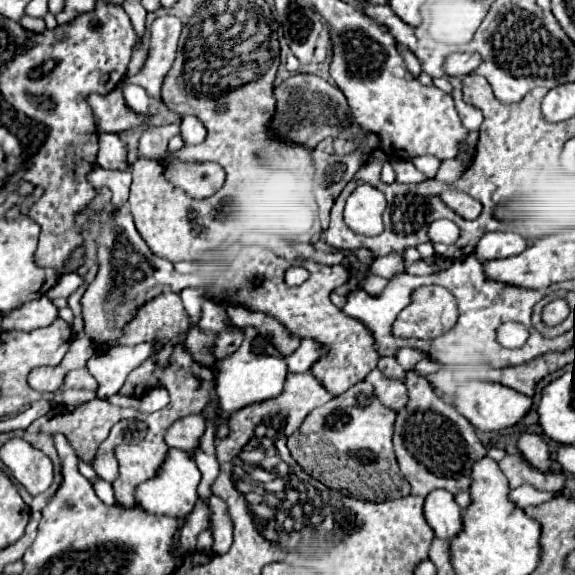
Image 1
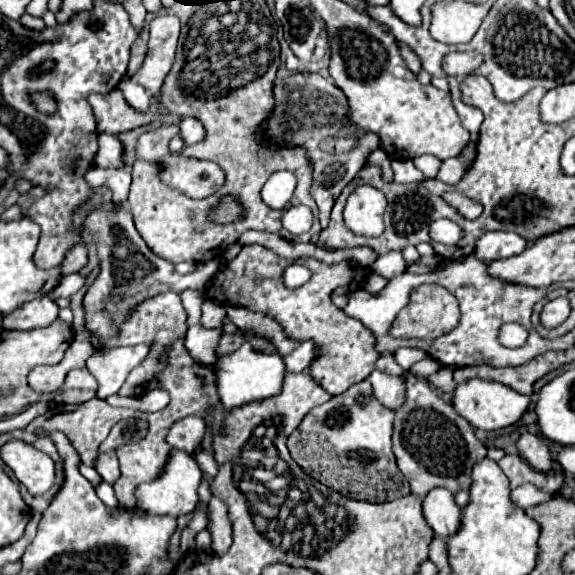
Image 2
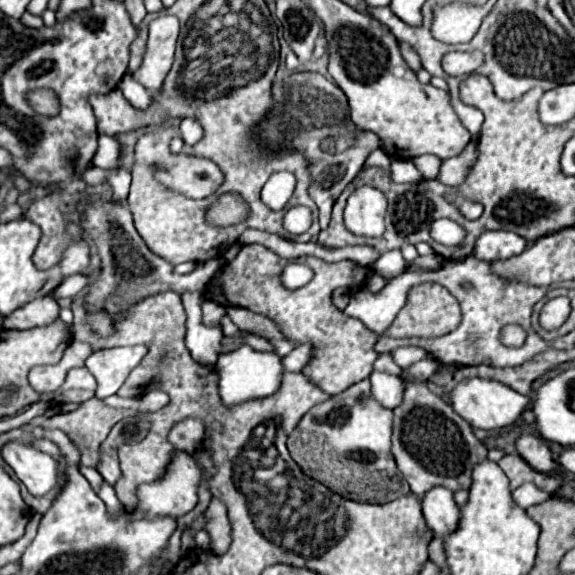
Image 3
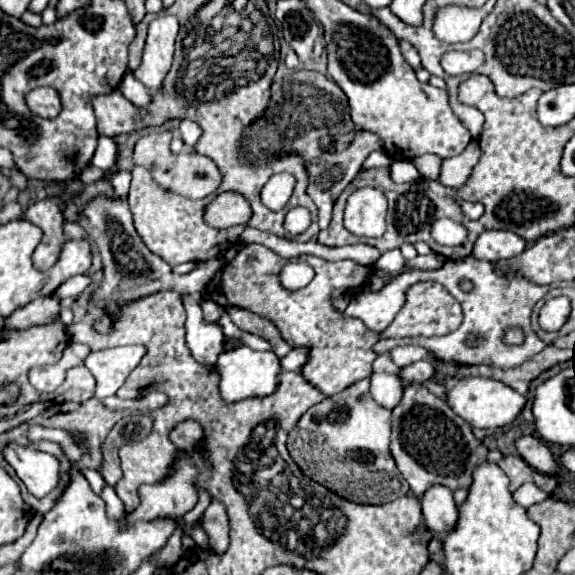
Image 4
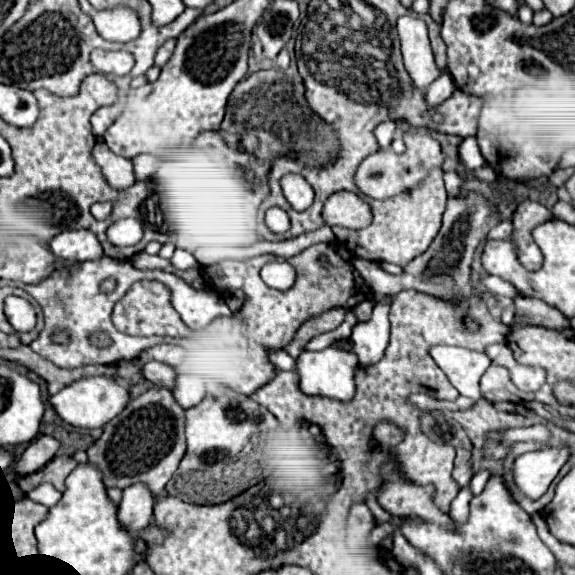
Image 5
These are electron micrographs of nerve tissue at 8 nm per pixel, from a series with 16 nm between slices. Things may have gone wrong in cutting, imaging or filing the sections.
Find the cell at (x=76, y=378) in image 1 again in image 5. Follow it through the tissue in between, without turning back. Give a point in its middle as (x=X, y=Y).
(x=565, y=354)

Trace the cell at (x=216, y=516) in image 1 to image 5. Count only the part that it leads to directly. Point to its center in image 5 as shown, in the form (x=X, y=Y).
(x=361, y=521)

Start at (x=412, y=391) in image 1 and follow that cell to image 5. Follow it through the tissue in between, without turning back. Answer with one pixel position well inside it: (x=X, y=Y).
(x=144, y=444)

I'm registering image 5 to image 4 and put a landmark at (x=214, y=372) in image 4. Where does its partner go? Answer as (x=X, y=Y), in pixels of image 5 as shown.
(x=360, y=372)

